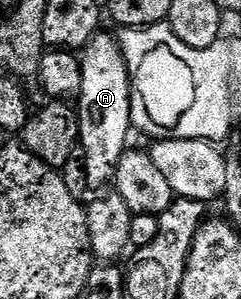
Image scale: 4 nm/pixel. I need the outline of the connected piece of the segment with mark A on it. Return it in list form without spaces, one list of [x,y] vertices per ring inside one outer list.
[[[106,31],[96,33],[93,39],[81,50],[81,91],[77,98],[77,112],[79,114],[79,139],[78,148],[83,153],[83,173],[87,176],[89,184],[95,191],[110,186],[115,180],[117,163],[121,163],[121,155],[127,152],[129,142],[127,136],[133,133],[131,124],[131,74],[129,63],[124,59],[123,52],[119,46],[118,36],[111,37]]]

